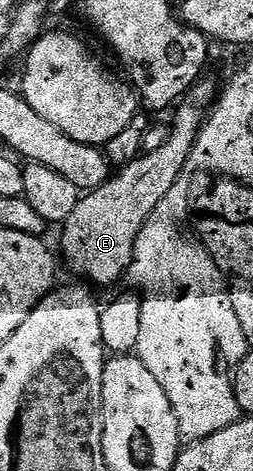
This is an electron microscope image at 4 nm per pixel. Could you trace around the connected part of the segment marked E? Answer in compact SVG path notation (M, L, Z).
M200 80L191 87L189 93L178 103L174 111L175 122L170 123L171 131L169 140L157 152L140 154L134 158L128 166L122 167L114 176L107 179L101 188L84 193L79 199L77 208L73 208L69 220L62 223L63 230L63 254L67 257L67 262L80 274L88 283L96 282L99 286L111 286L123 273L130 271L133 266L133 248L137 236L141 232L143 225L149 220L149 216L160 206L169 196L169 192L176 189L179 173L183 169L188 169L191 153L195 147L195 142L199 138L199 129L203 127L205 112L210 111L217 98L217 86L208 80Z

